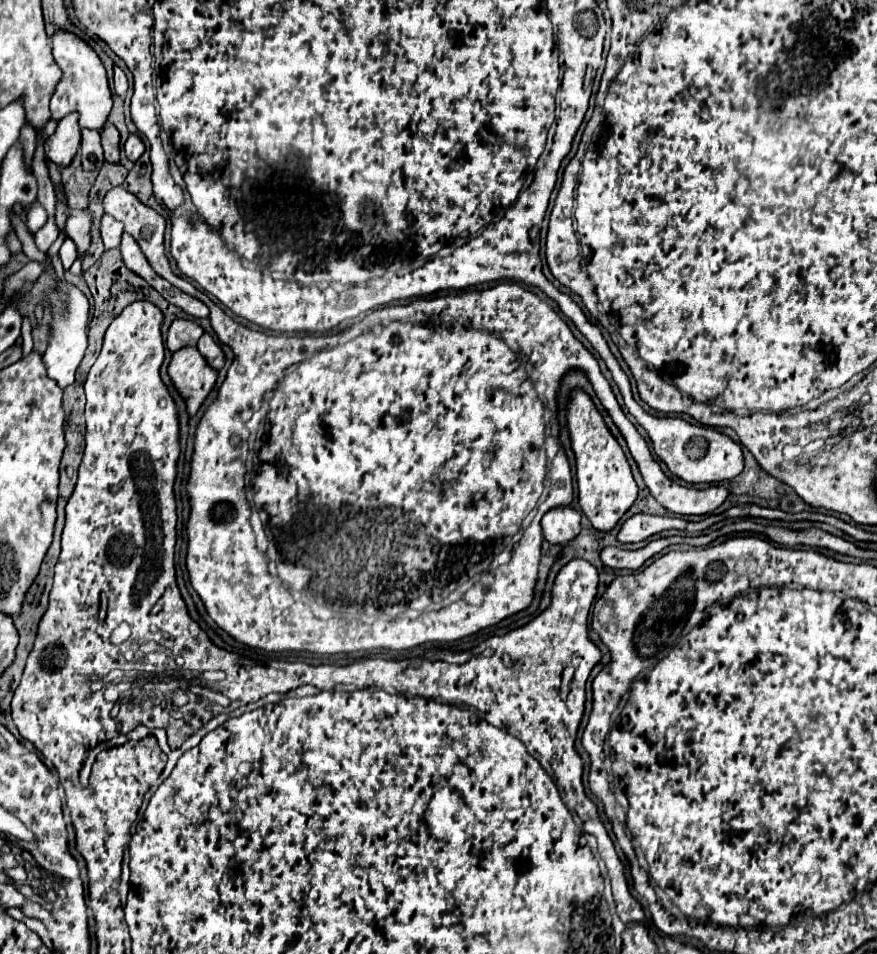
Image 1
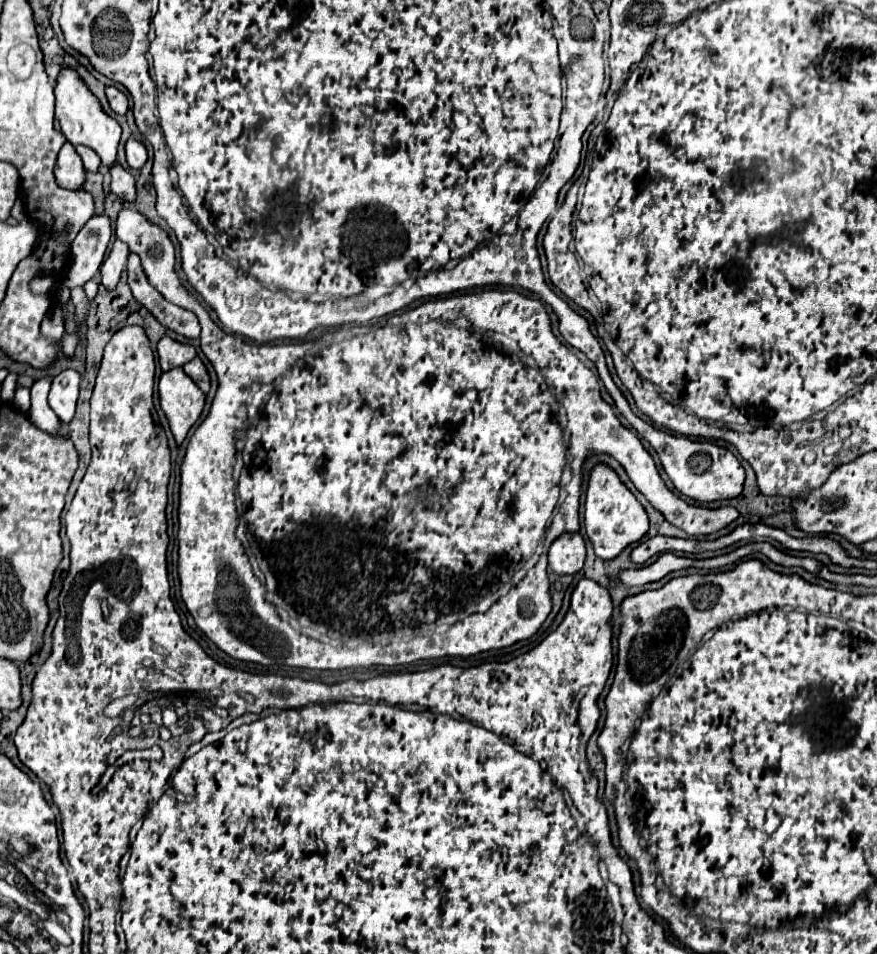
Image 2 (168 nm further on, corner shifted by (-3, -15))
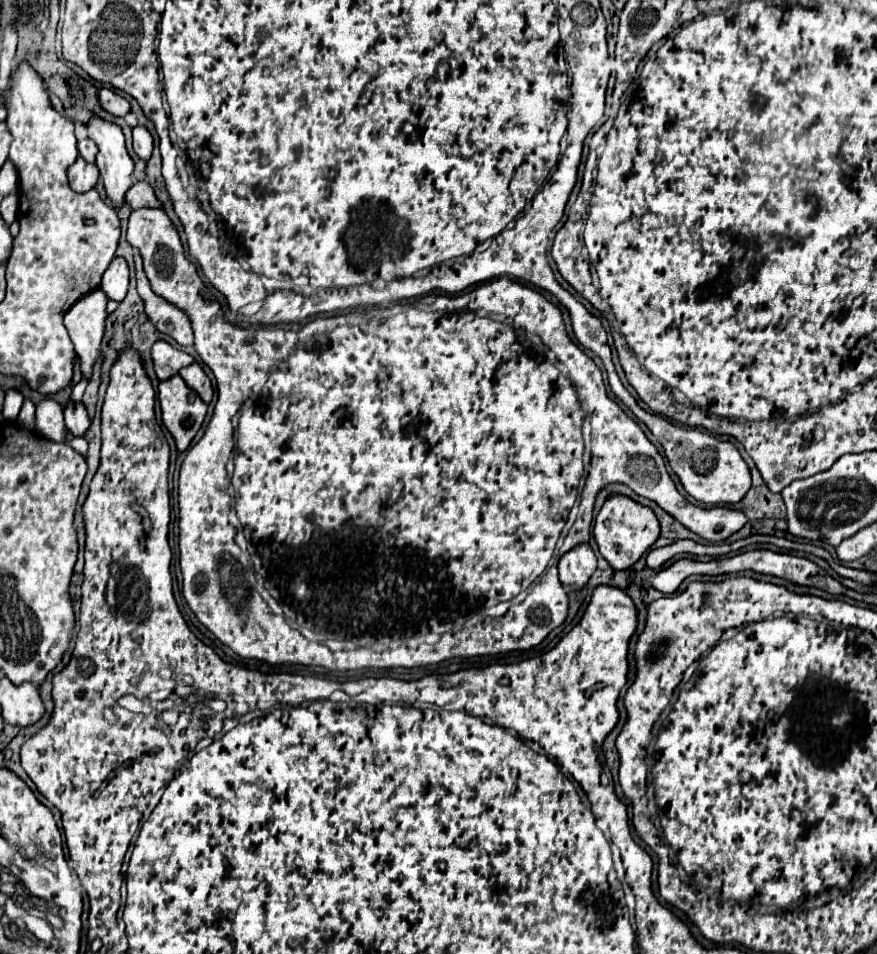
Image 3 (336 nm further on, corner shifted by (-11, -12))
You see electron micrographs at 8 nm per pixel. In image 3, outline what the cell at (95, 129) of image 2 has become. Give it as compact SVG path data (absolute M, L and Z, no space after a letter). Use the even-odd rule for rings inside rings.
M97 114L89 116L89 122L85 124L87 136L95 140L99 146L97 154L97 168L101 172L101 180L105 184L107 196L113 202L115 208L119 208L125 202L125 192L133 184L133 160L125 148L125 136L123 130L103 120Z

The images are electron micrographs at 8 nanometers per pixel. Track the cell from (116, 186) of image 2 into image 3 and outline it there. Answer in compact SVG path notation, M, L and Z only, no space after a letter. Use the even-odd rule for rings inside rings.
M145 180L135 182L135 184L129 188L129 192L125 194L125 202L127 202L133 210L137 210L137 208L157 208L157 206L161 206L161 202L155 198L153 188L151 188Z

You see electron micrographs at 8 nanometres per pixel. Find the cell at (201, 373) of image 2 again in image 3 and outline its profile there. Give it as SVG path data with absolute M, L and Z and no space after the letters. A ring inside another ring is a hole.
M193 362L191 366L185 366L179 374L181 374L181 378L183 378L207 404L211 402L211 398L213 398L211 380L209 380L209 376L203 372L203 368L201 368L197 362Z

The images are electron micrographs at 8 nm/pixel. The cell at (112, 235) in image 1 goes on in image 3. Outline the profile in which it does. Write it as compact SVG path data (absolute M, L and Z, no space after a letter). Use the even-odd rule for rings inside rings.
M113 258L109 268L105 270L103 282L101 282L101 290L111 298L111 300L123 300L127 294L127 286L129 286L129 266L125 262L125 258Z

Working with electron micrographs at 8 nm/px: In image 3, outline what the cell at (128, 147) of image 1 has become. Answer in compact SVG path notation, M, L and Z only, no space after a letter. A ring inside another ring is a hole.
M135 126L133 128L133 150L141 160L149 160L153 152L153 136L147 128Z

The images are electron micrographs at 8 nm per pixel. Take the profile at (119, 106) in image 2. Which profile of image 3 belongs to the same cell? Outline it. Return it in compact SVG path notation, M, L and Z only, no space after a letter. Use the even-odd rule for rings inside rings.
M101 88L99 102L107 112L111 112L115 116L125 116L129 112L129 102L111 88Z

